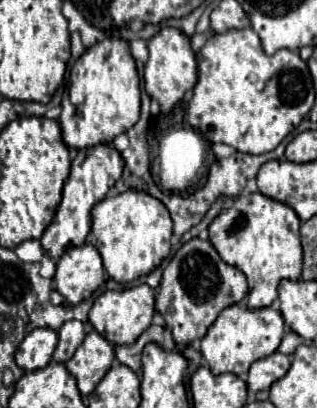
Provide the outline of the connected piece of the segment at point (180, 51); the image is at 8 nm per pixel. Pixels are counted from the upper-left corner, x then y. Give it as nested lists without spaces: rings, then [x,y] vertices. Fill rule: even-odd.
[[[163,27],[149,41],[149,59],[145,63],[145,89],[147,93],[161,103],[161,111],[169,113],[175,103],[183,99],[187,89],[195,87],[197,81],[197,59],[191,49],[191,39],[175,27]]]

